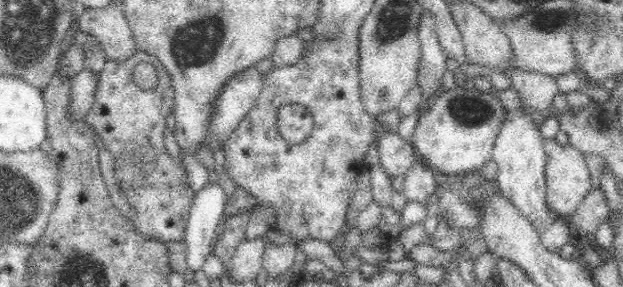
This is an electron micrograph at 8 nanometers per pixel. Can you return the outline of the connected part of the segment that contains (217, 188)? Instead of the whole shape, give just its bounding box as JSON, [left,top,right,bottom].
[183,176,226,271]

